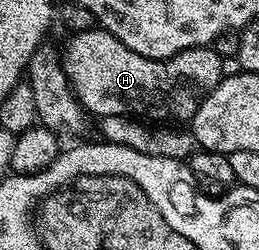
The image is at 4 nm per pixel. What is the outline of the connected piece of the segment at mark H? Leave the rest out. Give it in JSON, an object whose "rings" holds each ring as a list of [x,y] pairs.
{"rings":[[[98,26],[87,32],[74,33],[70,39],[67,49],[64,47],[61,52],[65,74],[76,99],[95,118],[134,116],[151,122],[187,122],[197,114],[203,99],[222,82],[225,75],[224,57],[218,56],[211,46],[190,48],[168,60],[150,60],[129,50],[125,42],[113,38],[113,34]]]}

